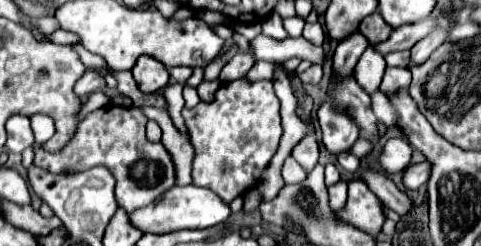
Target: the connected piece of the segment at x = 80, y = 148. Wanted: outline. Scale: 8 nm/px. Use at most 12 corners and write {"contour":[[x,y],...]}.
{"contour":[[135,106],[85,116],[71,142],[35,166],[105,166],[115,200],[137,210],[175,186],[161,142]]}

